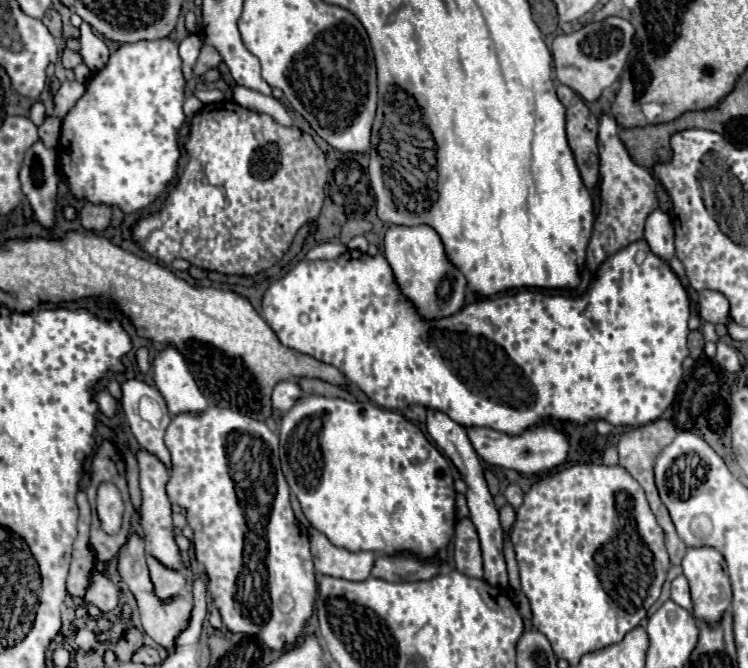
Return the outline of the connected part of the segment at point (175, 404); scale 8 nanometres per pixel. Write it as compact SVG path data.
M166 346L154 360L154 382L164 396L170 414L202 414L208 400L198 390L182 354L174 346Z

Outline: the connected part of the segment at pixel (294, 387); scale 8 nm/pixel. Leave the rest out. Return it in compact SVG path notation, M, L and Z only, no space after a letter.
M284 380L280 384L276 384L274 388L274 394L272 394L272 406L274 410L280 410L280 412L288 412L296 400L302 396L298 384L294 380Z

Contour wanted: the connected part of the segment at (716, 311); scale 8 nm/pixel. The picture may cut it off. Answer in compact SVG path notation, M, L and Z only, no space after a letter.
M712 290L700 292L700 316L710 324L728 326L732 322L728 298L722 292L712 292Z

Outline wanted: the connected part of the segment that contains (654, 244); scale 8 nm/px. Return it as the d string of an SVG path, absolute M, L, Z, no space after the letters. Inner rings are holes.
M656 208L654 212L650 212L650 216L646 218L646 242L650 244L652 252L658 254L664 260L670 260L674 254L674 228L672 228L672 220L670 216Z

